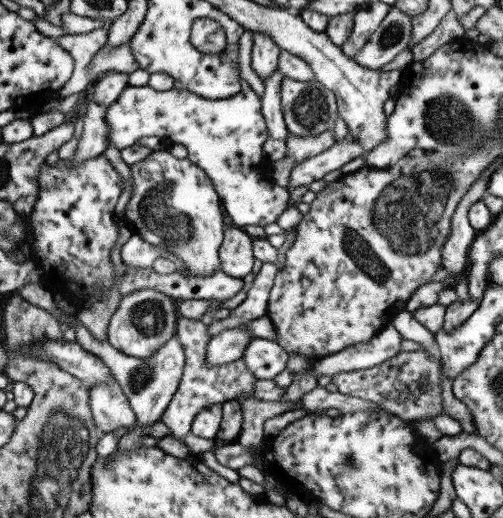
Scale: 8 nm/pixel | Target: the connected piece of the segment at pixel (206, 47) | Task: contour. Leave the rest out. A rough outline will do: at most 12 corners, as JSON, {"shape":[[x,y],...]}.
{"shape":[[210,18],[191,27],[191,43],[204,54],[225,51],[225,30]]}

